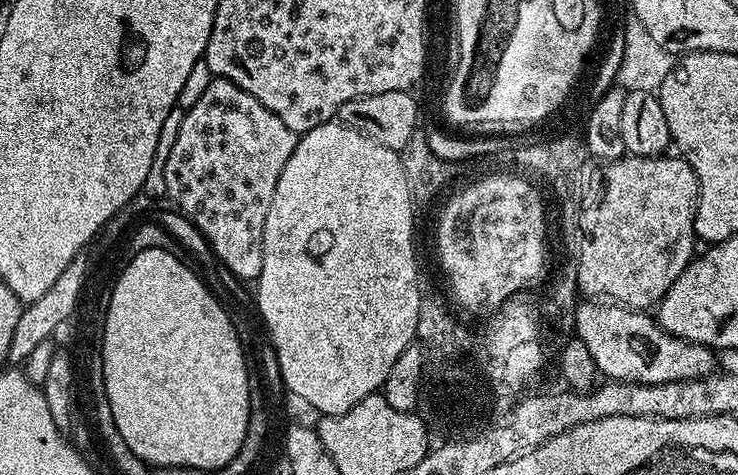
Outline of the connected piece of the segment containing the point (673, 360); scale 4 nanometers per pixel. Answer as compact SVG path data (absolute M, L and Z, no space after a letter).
M592 298L583 302L585 304L580 302L575 305L574 336L586 344L593 362L596 363L596 371L601 377L635 384L661 384L697 380L703 376L711 376L717 371L717 353L713 349L671 336L653 317L652 320L648 317L647 311L625 308L623 304L615 302L597 302Z

